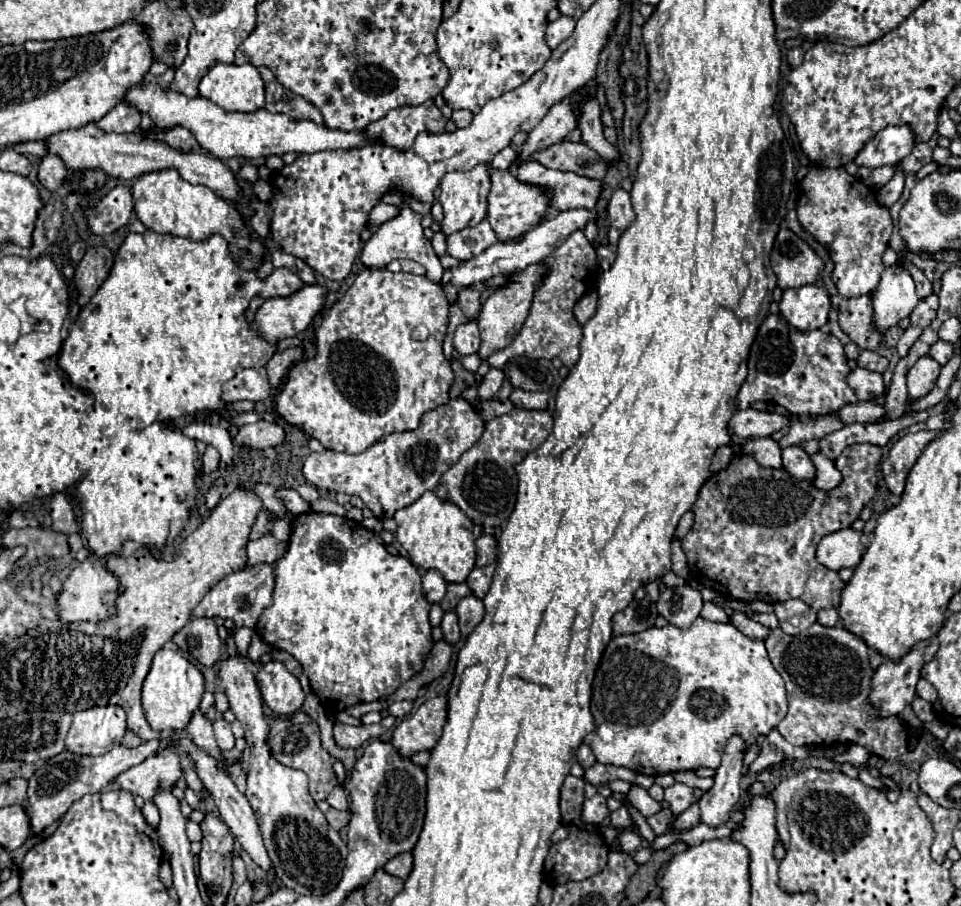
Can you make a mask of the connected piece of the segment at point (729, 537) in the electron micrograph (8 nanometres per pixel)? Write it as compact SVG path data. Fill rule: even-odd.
M876 445L846 447L846 455L840 455L836 459L836 467L840 473L844 473L844 479L832 491L820 491L812 483L804 483L788 475L788 471L784 469L760 467L746 453L734 455L724 471L714 473L704 483L704 487L700 489L700 497L692 507L694 525L682 541L682 549L690 567L690 577L704 587L716 589L718 593L740 601L776 603L794 597L808 603L814 611L838 607L844 583L840 581L836 571L826 569L822 563L816 561L816 547L824 535L850 527L858 519L862 507L874 497L878 483L876 465L882 455L882 447Z

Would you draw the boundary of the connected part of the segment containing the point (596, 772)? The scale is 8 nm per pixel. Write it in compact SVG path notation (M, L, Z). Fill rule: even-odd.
M594 763L592 767L586 769L586 775L584 779L596 787L600 785L606 785L610 781L616 781L616 779L622 779L622 781L628 781L632 783L636 779L636 773L632 769L626 769L626 767L616 767L616 765L604 765L604 763Z

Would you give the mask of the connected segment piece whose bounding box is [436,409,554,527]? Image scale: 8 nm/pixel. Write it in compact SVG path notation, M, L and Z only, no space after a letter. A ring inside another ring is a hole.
M512 409L510 413L488 421L482 437L442 475L436 495L456 503L476 525L502 525L510 517L516 503L518 479L514 467L546 441L546 437L552 433L552 423L554 421L548 411L528 409Z

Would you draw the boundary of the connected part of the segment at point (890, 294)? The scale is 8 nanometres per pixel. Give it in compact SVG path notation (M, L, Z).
M902 265L886 267L878 283L874 301L874 323L880 331L894 327L902 317L910 315L918 305L914 279Z

